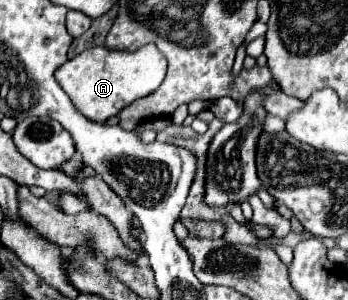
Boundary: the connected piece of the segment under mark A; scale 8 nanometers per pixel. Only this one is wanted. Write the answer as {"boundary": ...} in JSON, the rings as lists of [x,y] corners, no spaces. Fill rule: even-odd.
{"boundary":[[[147,44],[137,52],[123,52],[123,50],[109,50],[105,46],[95,46],[83,50],[81,54],[67,60],[57,72],[55,78],[85,118],[91,122],[105,122],[111,116],[117,116],[121,108],[135,102],[141,96],[157,90],[161,80],[167,72],[167,60],[161,56],[155,44]]]}

